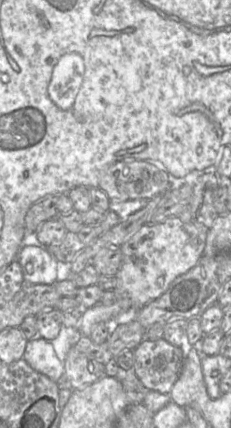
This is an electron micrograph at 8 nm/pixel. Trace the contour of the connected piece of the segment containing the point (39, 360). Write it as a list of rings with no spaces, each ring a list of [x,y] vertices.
[[[41,337],[28,340],[22,358],[33,370],[54,382],[64,373],[64,363],[56,356],[52,343]]]

